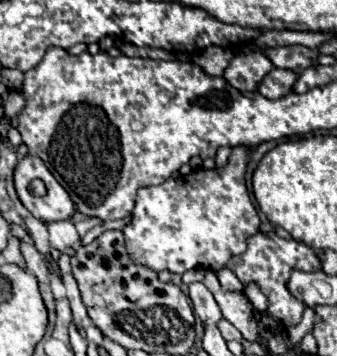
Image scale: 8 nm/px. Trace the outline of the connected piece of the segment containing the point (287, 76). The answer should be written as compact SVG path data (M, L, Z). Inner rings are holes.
M272 68L264 76L264 80L258 84L258 92L270 100L276 100L280 96L286 96L292 92L292 84L296 82L296 74L292 70L282 70L282 68Z

